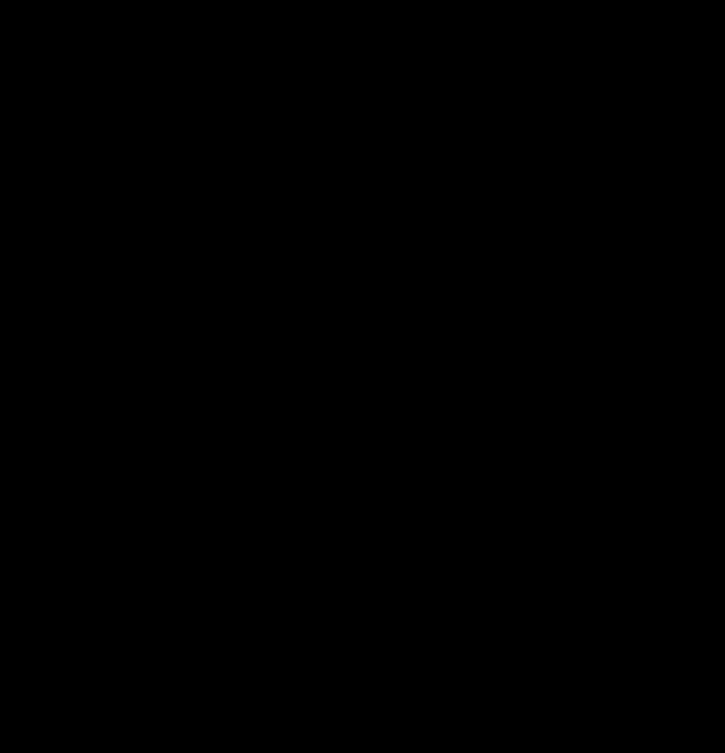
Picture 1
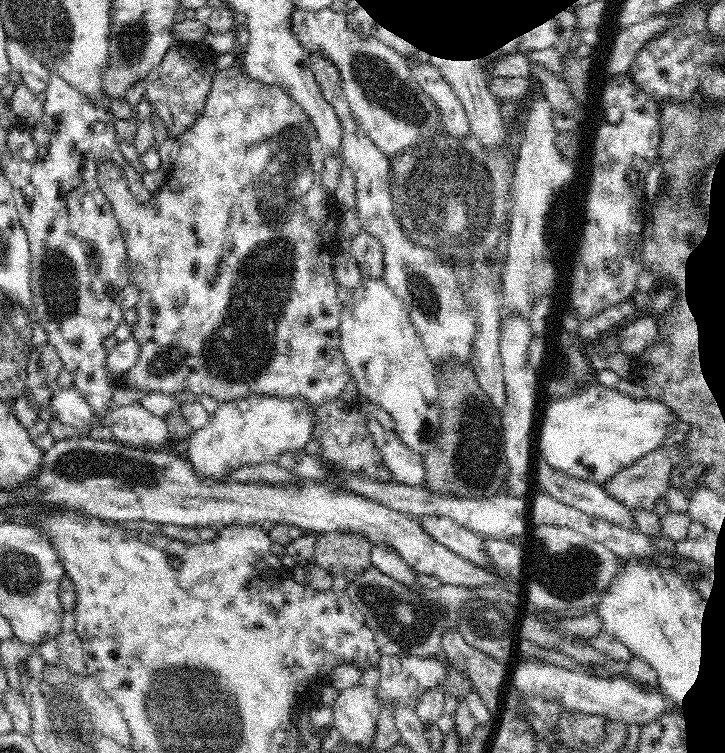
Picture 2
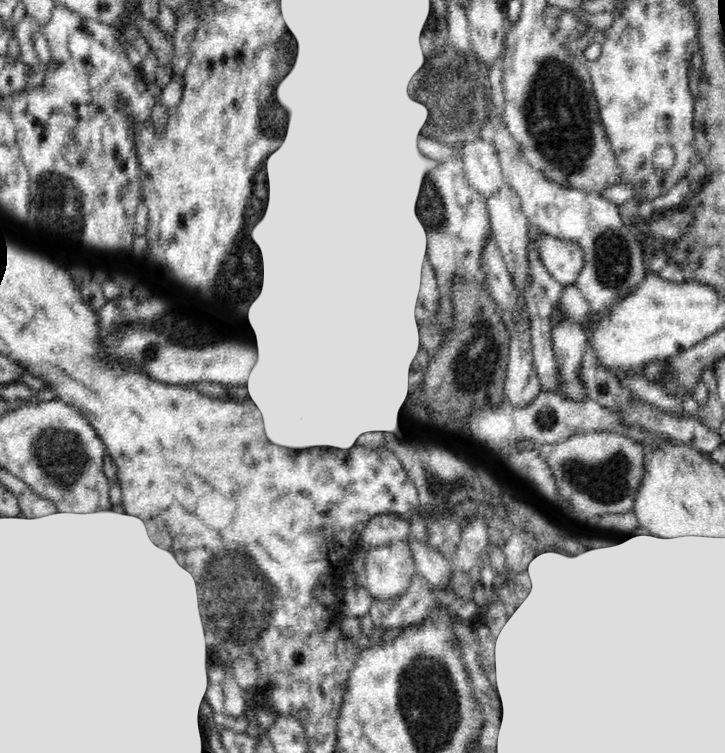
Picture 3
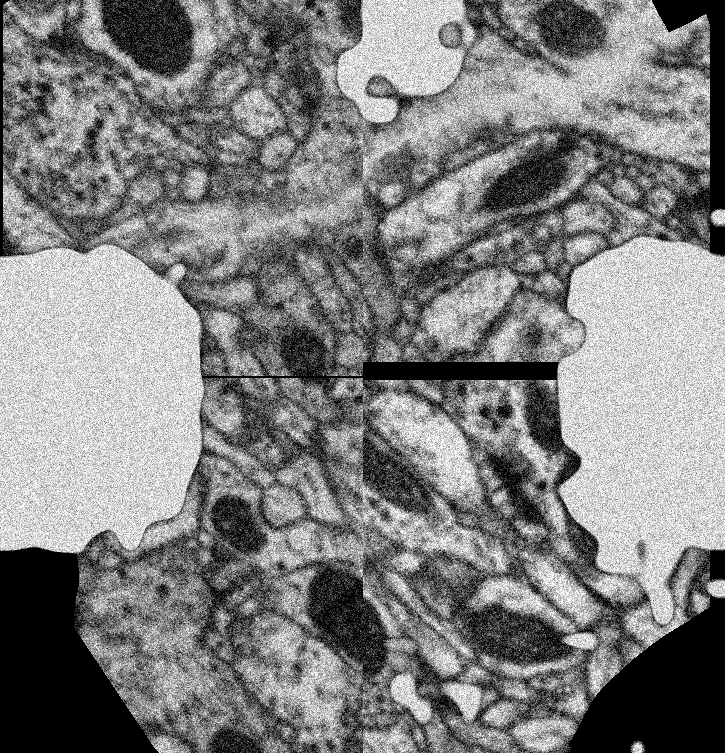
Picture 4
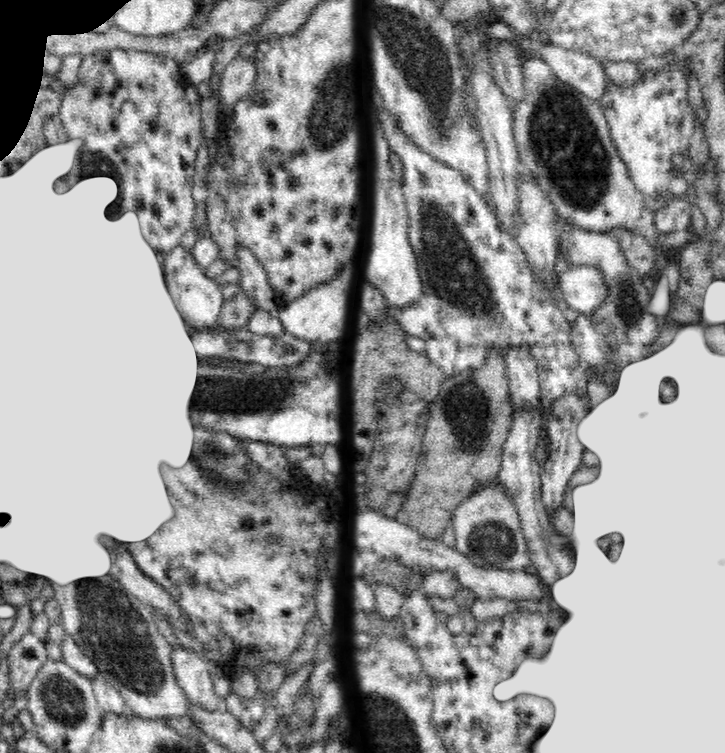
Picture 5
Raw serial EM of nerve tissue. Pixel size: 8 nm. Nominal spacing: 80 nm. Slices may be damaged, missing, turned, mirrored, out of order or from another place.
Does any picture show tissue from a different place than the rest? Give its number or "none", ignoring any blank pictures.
none

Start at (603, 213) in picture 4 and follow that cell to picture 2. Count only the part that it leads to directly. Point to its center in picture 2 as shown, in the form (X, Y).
(134, 425)

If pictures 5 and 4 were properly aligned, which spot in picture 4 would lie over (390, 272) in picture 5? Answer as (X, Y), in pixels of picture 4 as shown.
(414, 429)

